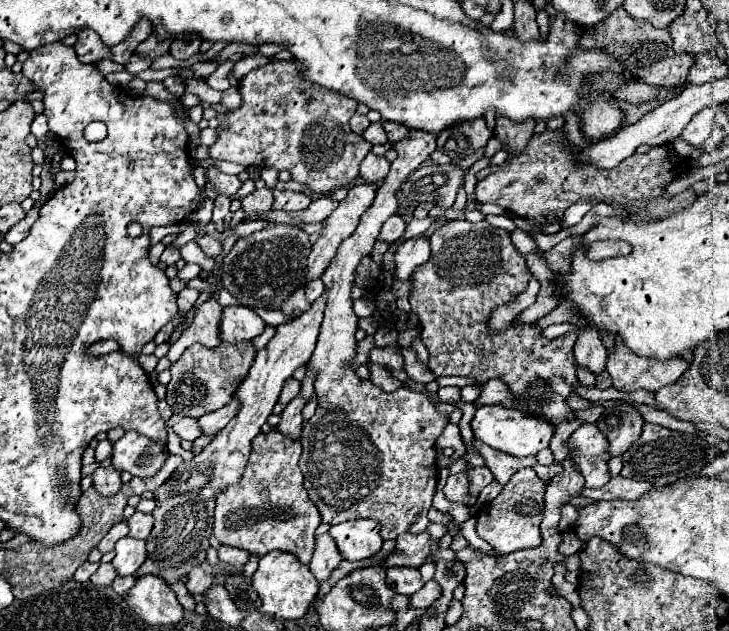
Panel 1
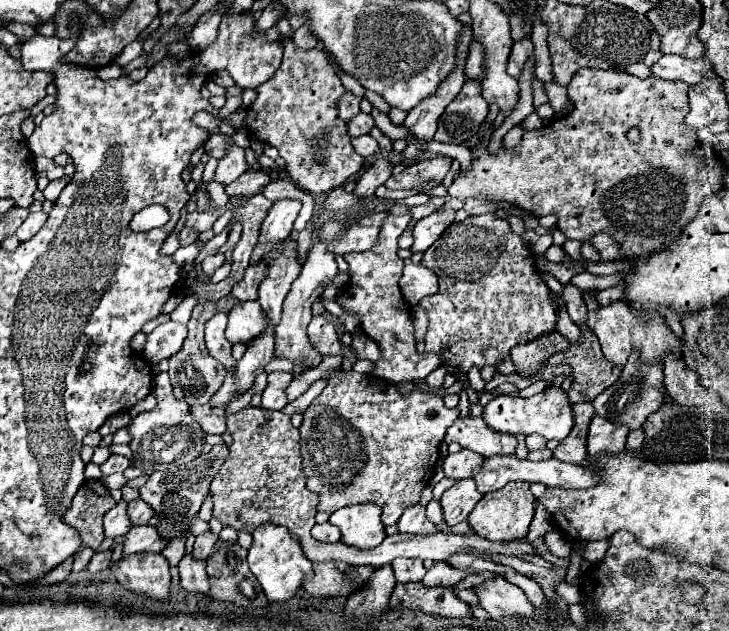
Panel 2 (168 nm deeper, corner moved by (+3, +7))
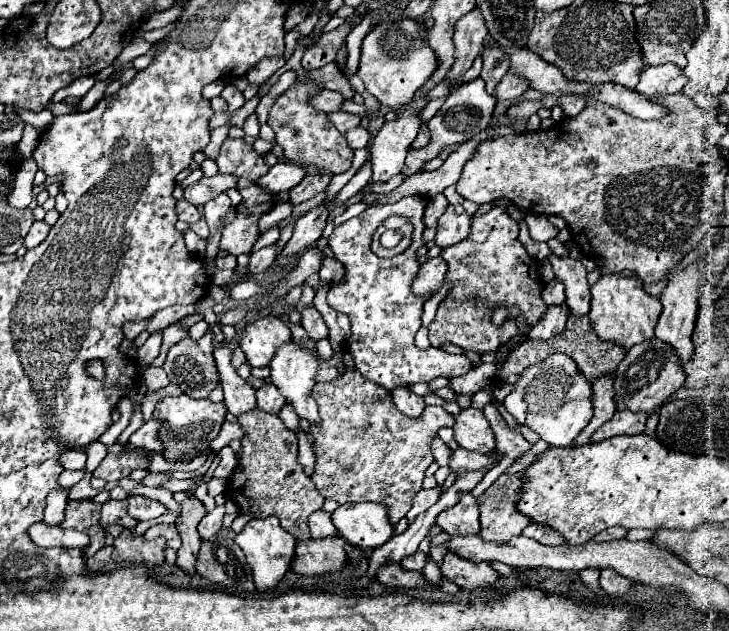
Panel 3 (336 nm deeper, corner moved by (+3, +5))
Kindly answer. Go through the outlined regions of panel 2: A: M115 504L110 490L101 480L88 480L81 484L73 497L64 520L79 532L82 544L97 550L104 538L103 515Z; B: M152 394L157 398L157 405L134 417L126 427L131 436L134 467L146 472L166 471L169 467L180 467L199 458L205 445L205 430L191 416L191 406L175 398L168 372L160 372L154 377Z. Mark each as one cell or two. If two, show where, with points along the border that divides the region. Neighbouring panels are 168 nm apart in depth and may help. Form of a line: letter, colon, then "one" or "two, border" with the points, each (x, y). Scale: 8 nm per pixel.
A: one
B: one

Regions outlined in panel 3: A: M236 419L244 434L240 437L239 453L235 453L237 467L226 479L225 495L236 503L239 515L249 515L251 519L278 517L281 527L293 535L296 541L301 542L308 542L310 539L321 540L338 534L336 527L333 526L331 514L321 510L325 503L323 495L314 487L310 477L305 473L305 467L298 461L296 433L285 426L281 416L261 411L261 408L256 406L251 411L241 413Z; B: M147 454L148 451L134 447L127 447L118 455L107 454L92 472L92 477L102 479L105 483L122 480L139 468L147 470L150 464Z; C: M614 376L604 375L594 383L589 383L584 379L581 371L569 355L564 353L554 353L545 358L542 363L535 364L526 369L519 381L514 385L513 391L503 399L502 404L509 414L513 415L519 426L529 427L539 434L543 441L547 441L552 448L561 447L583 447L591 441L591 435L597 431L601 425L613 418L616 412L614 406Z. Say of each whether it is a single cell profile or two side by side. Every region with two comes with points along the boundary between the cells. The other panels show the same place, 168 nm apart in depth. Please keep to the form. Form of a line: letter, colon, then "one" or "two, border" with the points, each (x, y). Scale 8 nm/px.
A: two, border (320, 510), (315, 510), (307, 518), (312, 538)
B: one
C: two, border (592, 383), (589, 396), (592, 416), (574, 437), (572, 445)

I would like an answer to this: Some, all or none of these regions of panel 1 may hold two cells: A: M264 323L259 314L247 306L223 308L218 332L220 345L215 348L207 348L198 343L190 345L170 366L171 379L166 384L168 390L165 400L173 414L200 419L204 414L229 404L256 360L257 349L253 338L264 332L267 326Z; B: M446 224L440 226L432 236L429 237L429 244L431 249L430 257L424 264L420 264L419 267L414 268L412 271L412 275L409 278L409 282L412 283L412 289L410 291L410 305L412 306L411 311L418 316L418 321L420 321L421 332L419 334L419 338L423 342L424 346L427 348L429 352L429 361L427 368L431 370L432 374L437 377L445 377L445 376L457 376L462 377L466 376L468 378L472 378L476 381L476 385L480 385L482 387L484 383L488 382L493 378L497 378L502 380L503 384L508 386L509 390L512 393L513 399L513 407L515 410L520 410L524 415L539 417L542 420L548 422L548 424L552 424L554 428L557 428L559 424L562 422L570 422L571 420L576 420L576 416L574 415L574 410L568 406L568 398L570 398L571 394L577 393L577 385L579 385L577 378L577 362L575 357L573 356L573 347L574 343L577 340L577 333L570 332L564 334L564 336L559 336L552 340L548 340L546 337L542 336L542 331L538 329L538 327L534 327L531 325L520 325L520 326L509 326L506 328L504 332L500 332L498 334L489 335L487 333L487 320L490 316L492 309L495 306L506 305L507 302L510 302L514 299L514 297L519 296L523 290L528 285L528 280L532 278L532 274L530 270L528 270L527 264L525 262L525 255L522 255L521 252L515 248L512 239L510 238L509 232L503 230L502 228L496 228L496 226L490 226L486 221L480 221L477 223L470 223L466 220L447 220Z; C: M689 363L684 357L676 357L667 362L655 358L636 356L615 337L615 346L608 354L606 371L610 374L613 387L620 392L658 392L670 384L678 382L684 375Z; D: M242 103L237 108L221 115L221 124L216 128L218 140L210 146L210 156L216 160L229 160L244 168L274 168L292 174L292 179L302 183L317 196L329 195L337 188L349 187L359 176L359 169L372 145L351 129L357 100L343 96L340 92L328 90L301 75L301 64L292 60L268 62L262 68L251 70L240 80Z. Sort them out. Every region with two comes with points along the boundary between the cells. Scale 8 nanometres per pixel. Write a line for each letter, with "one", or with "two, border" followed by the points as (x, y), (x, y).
A: two, border (252, 341), (244, 339), (232, 343), (221, 343)
B: one
C: one
D: one

